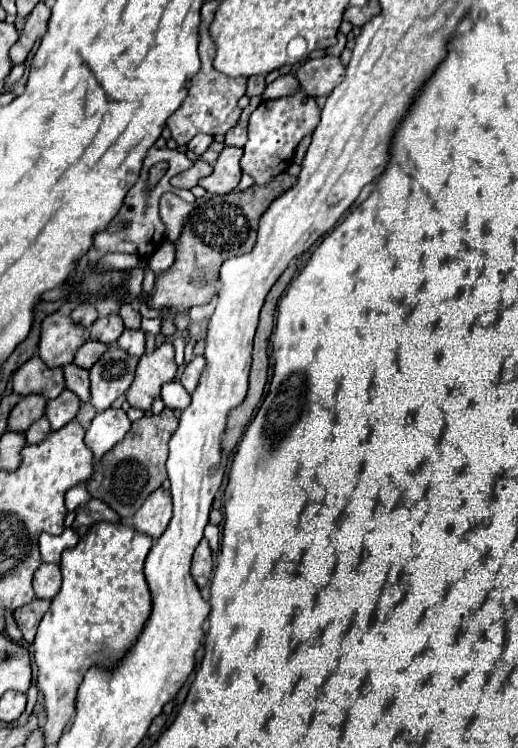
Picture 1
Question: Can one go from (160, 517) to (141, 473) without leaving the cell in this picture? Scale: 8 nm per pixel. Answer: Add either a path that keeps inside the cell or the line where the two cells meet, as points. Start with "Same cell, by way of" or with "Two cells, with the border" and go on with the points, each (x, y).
Two cells, with the border (131, 522), (136, 511), (144, 504), (144, 501), (162, 486)

